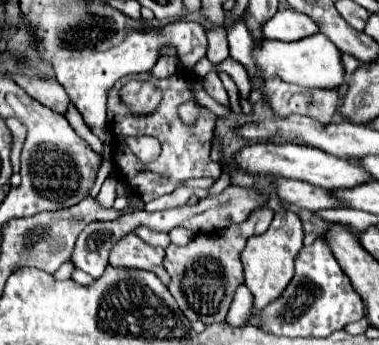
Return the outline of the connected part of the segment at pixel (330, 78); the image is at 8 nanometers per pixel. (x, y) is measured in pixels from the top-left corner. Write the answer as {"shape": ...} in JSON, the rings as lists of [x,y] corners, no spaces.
{"shape":[[[240,21],[236,25],[228,25],[228,43],[230,43],[230,57],[240,61],[250,73],[250,77],[262,75],[262,79],[266,81],[272,75],[278,75],[280,79],[306,89],[338,89],[344,83],[342,53],[322,33],[312,35],[310,39],[300,39],[298,43],[278,43],[266,39],[262,47],[258,47],[254,45],[246,25]]]}

